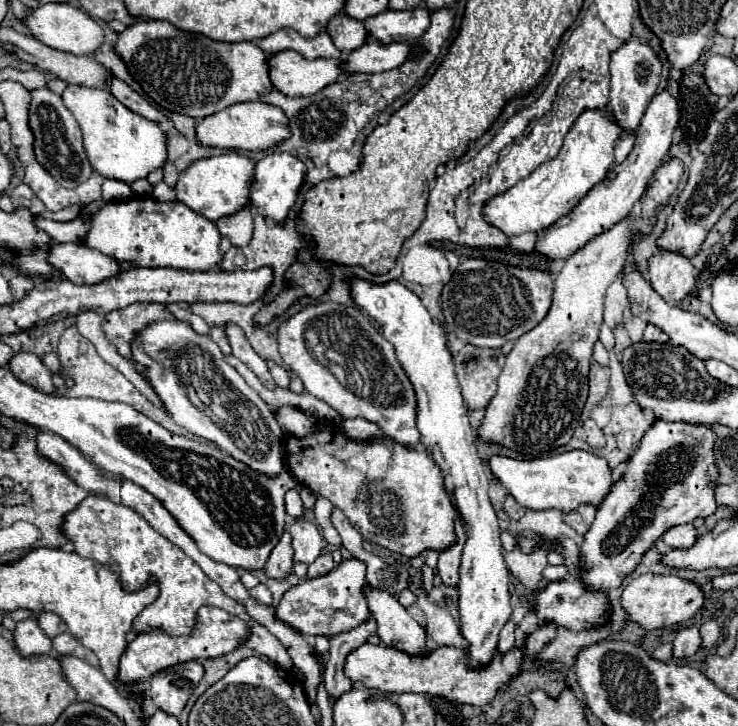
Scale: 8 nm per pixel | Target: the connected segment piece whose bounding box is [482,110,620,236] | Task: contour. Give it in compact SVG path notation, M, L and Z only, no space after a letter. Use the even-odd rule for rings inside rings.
M586 110L566 134L556 160L552 158L550 162L540 164L528 178L486 202L482 210L486 222L500 228L506 236L518 236L532 230L540 232L546 226L552 226L606 178L606 172L614 162L618 138L620 126L608 118L606 110Z

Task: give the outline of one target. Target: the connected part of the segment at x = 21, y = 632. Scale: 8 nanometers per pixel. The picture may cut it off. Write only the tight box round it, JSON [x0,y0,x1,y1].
[14,618,52,656]

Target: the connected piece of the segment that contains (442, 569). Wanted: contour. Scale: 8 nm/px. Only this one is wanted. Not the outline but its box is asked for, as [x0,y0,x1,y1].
[438,518,466,586]

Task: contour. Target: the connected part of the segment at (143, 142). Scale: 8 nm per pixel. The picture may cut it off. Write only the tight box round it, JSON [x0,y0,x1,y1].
[62,86,168,184]

